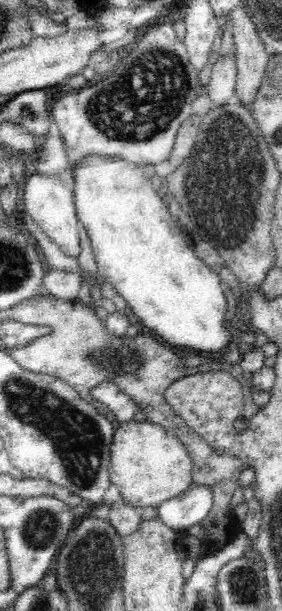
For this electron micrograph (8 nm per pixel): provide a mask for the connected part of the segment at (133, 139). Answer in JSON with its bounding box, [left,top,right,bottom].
[50,22,204,185]

